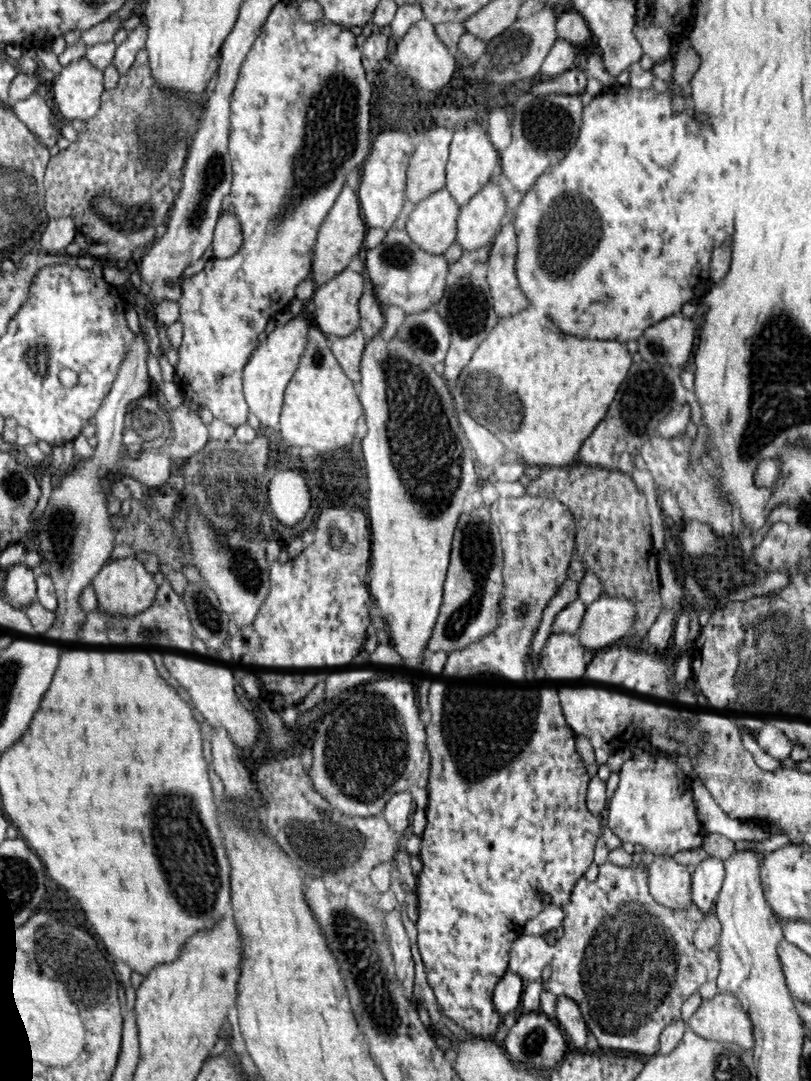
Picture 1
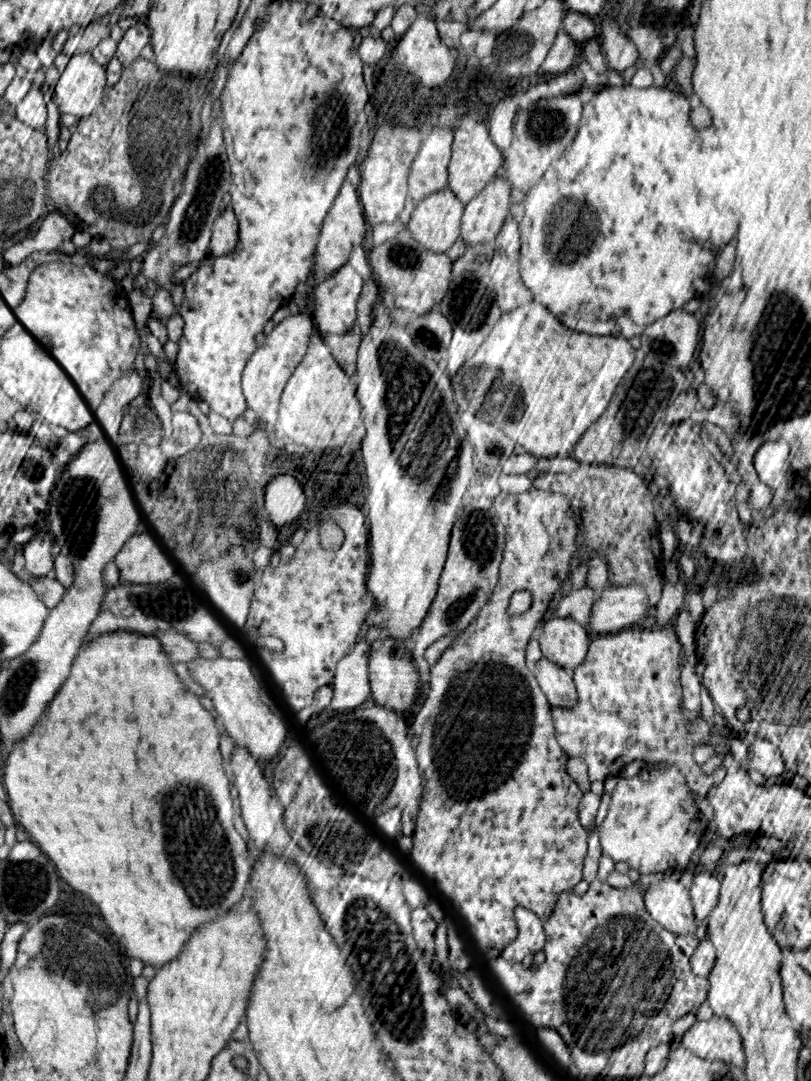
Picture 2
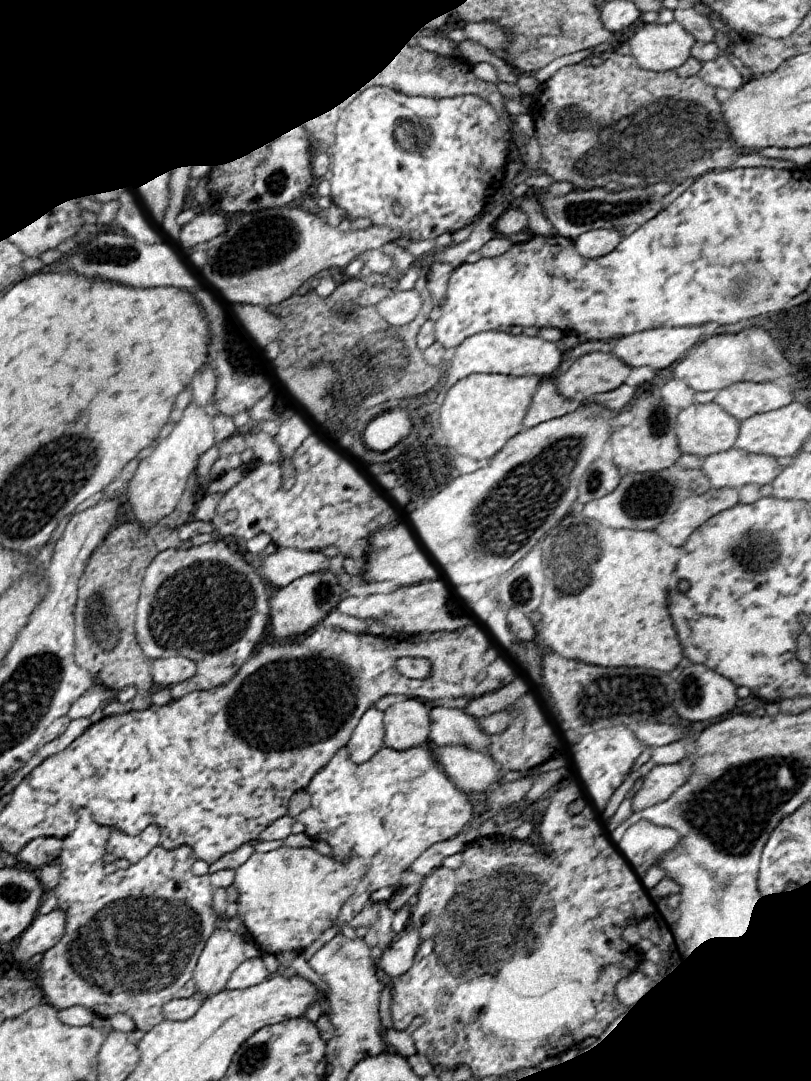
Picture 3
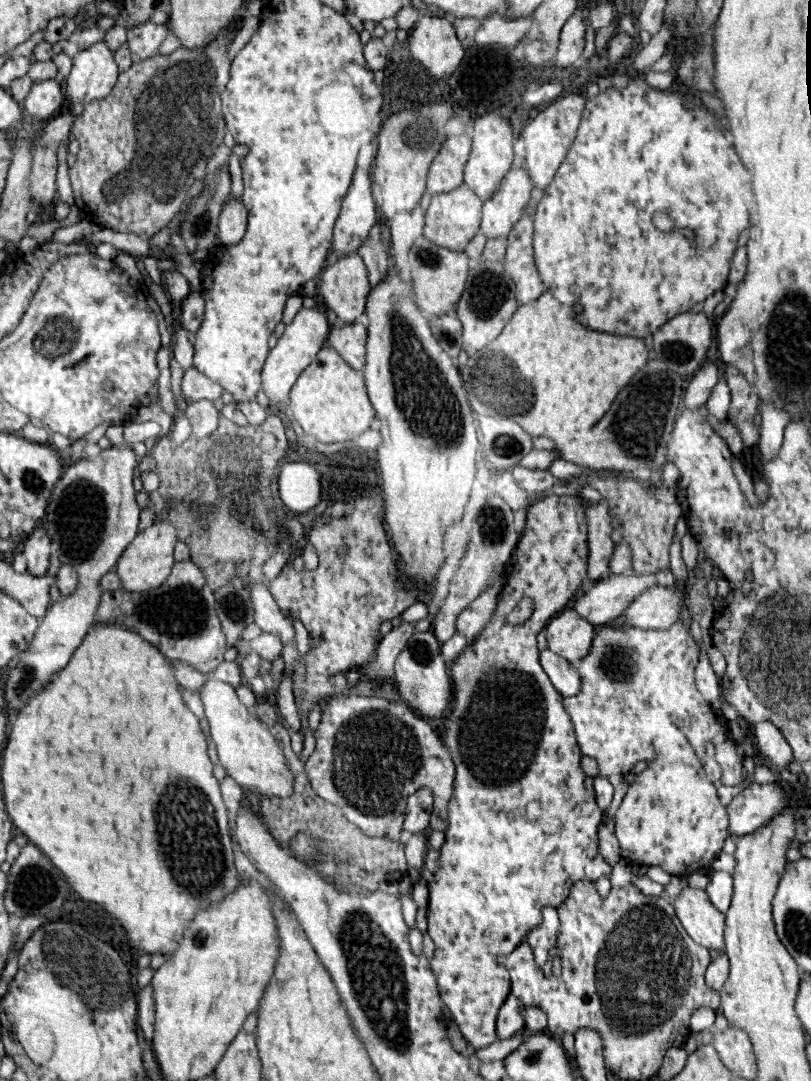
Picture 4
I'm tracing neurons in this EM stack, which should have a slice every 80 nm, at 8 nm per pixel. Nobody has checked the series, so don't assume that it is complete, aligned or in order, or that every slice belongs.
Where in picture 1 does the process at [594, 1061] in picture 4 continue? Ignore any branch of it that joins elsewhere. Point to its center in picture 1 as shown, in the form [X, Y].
[568, 1015]

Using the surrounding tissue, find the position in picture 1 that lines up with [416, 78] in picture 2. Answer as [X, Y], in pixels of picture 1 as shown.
[420, 78]

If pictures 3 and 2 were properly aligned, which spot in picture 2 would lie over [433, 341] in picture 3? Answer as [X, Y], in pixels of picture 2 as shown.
[233, 417]

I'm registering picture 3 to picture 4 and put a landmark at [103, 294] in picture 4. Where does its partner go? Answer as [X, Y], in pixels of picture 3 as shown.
[478, 161]

